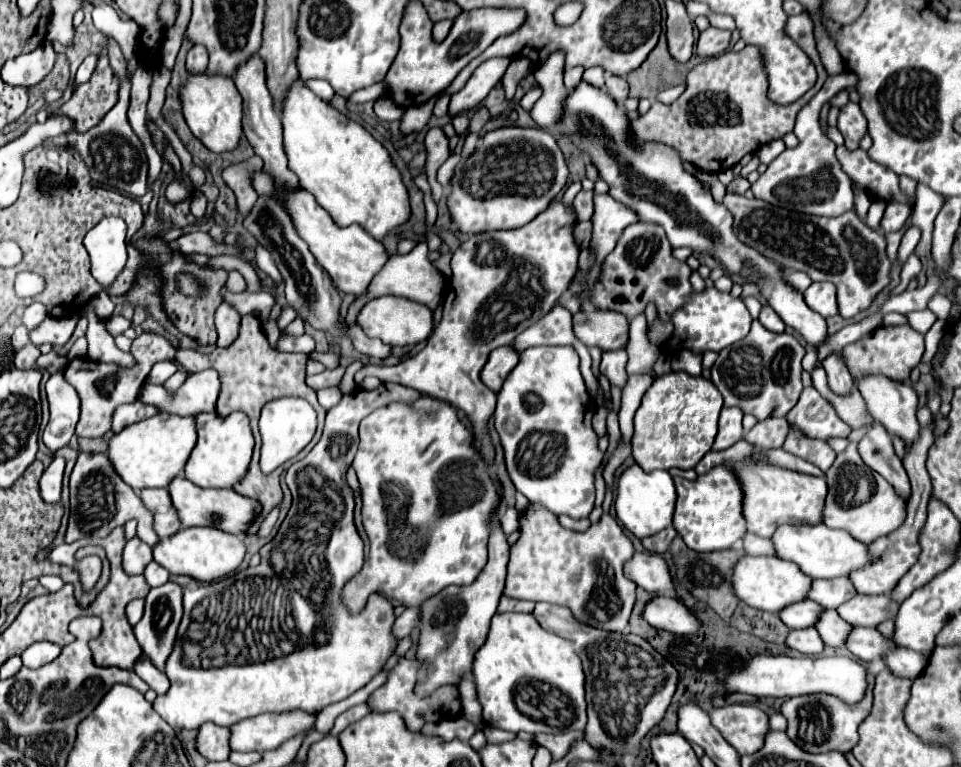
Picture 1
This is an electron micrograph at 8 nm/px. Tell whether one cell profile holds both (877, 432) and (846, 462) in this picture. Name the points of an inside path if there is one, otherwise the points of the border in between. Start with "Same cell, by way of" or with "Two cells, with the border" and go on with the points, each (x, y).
Two cells, with the border (858, 447), (863, 461), (873, 471), (880, 473), (889, 481), (900, 496), (907, 499)

